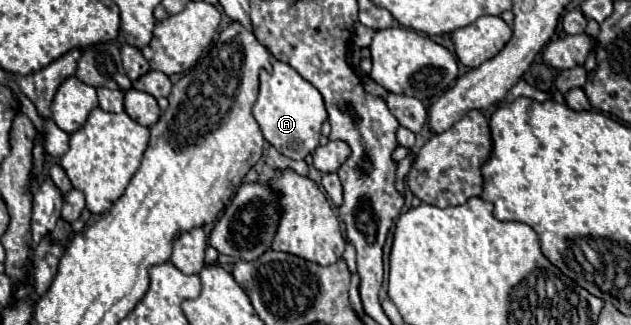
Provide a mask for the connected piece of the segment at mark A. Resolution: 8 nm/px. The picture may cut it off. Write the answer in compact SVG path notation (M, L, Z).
M273 58L271 66L271 72L261 70L259 74L259 96L253 108L253 116L271 146L275 146L281 154L293 160L303 160L319 146L321 124L327 120L323 98L319 90L303 80L287 62Z

